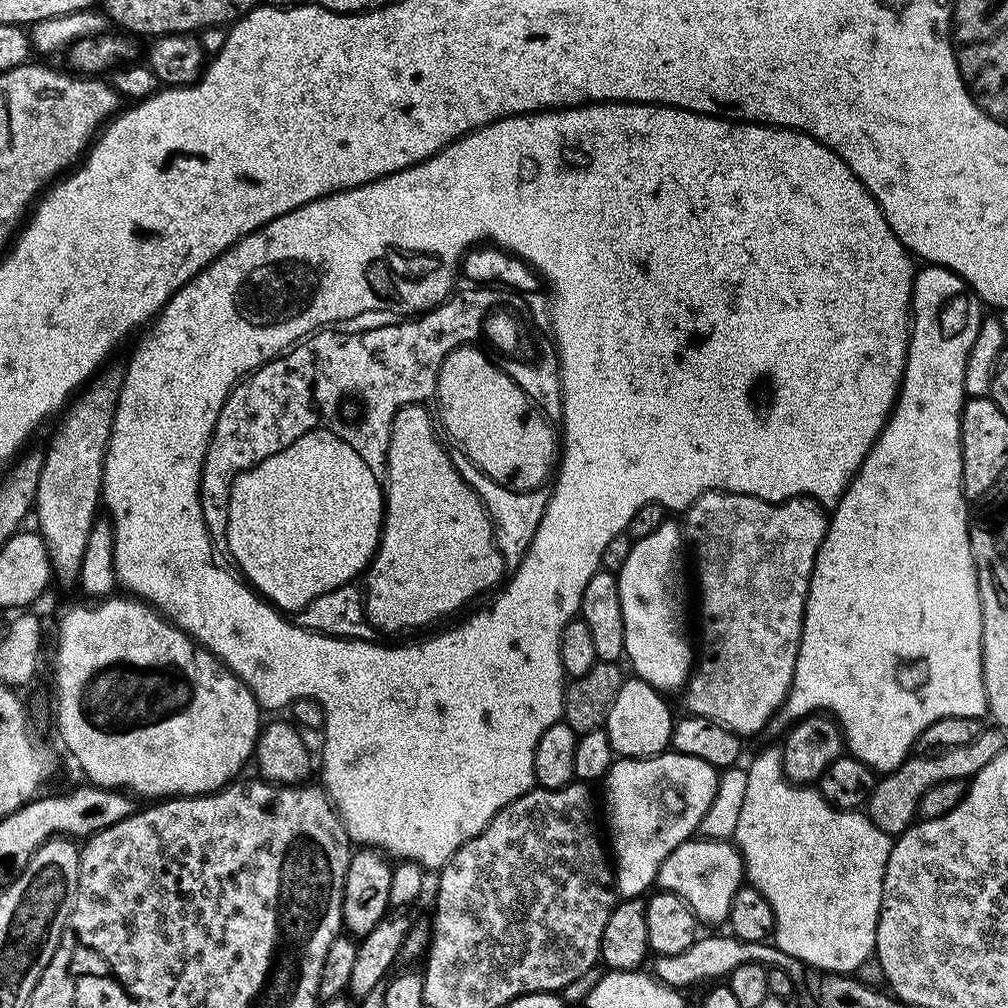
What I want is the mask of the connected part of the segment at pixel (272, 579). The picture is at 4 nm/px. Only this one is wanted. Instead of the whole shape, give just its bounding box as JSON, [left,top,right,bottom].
[226,438,382,614]

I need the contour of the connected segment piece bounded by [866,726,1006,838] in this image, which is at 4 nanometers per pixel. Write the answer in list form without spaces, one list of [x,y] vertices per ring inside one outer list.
[[[989,726],[970,742],[954,746],[937,756],[909,755],[893,772],[883,773],[877,779],[866,805],[866,815],[874,822],[874,826],[878,826],[878,830],[882,830],[887,836],[899,836],[917,819],[920,799],[922,794],[926,794],[926,790],[930,790],[930,786],[938,786],[938,782],[951,780],[971,781],[973,776],[980,773],[982,766],[986,766],[986,762],[994,762],[994,758],[998,758],[998,754],[1005,751],[1004,740],[1005,733],[995,726]]]

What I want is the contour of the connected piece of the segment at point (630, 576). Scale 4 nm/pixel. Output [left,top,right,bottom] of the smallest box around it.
[618,522,694,694]

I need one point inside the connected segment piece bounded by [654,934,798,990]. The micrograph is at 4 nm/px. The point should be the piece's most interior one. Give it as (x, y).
(709, 957)

